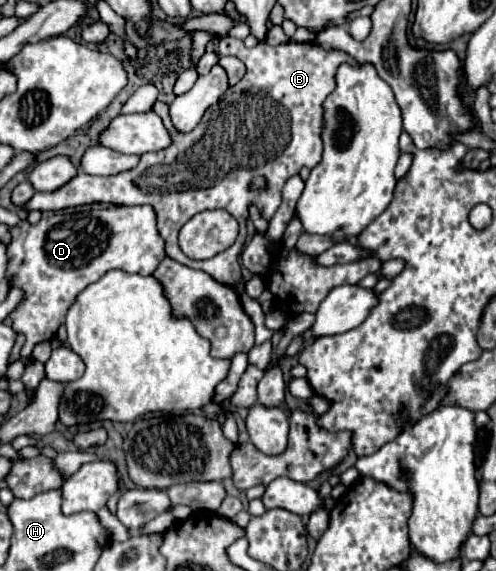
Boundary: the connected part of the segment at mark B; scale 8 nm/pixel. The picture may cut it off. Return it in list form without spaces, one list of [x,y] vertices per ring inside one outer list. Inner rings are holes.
[[[235,37],[221,39],[219,55],[239,57],[247,65],[247,73],[237,85],[227,89],[227,93],[219,99],[219,105],[215,107],[215,111],[205,111],[203,119],[199,121],[199,125],[193,131],[189,131],[189,133],[177,131],[173,127],[167,105],[163,101],[157,101],[153,109],[163,119],[165,127],[169,129],[169,133],[173,137],[171,147],[157,151],[157,153],[145,153],[139,161],[139,165],[131,171],[125,171],[125,173],[117,173],[117,175],[109,175],[109,177],[95,177],[95,175],[87,175],[87,173],[79,171],[69,183],[65,183],[57,191],[47,191],[47,193],[35,191],[33,197],[23,205],[23,209],[27,213],[31,213],[31,211],[59,211],[65,207],[89,205],[95,201],[97,203],[113,203],[113,205],[145,205],[145,203],[149,203],[157,213],[157,229],[167,243],[165,251],[171,259],[175,259],[175,261],[179,261],[191,269],[201,269],[225,285],[229,285],[229,281],[239,281],[241,279],[239,253],[241,253],[243,243],[245,243],[245,235],[247,235],[245,223],[249,217],[247,207],[251,203],[255,203],[261,209],[261,215],[269,221],[281,203],[281,187],[285,185],[285,181],[289,177],[297,175],[301,171],[301,167],[313,169],[317,163],[321,163],[321,127],[325,127],[325,123],[321,123],[321,107],[323,107],[327,95],[333,91],[333,75],[337,73],[337,67],[341,63],[357,63],[357,61],[351,59],[351,55],[347,55],[345,51],[339,51],[339,49],[325,51],[317,43],[293,43],[293,41],[289,41],[289,43],[283,43],[277,47],[271,47],[267,43],[259,43],[251,49],[247,49],[243,45],[243,41],[235,39]],[[285,109],[289,113],[287,125],[291,131],[291,139],[285,139]],[[255,177],[265,177],[265,187],[253,189],[251,181]],[[205,209],[225,209],[227,213],[231,213],[239,221],[239,237],[229,249],[215,255],[213,259],[193,261],[193,259],[181,255],[181,249],[177,243],[177,233],[185,225],[185,221],[189,221],[195,213],[201,213]]]

